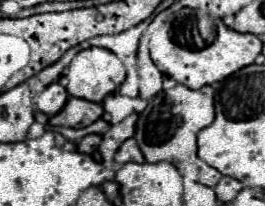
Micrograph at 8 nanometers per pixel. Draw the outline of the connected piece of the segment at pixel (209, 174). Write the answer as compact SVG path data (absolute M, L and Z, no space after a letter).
M175 85L171 89L163 89L161 93L157 93L137 121L135 139L145 155L145 161L149 163L169 161L179 169L183 177L189 177L207 187L215 187L221 175L217 169L209 167L205 161L197 157L197 145L195 145L197 133L203 127L209 127L215 119L214 96L215 90L209 85L197 91L185 85Z

